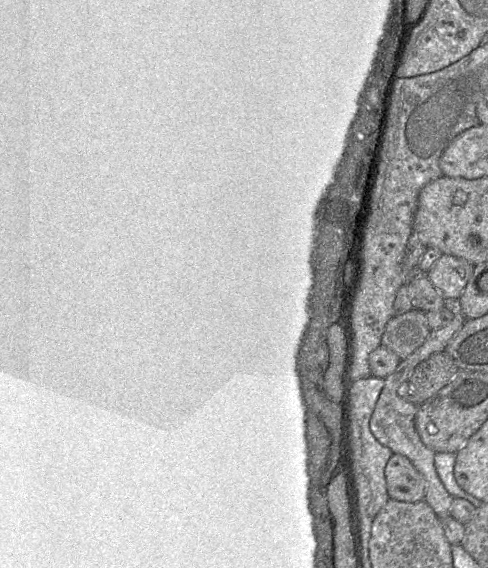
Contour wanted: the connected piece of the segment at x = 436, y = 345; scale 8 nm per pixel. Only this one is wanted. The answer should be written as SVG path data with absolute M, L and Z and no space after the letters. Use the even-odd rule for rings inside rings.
M458 312L452 321L438 329L431 330L426 341L407 358L402 359L396 370L385 378L384 387L375 405L370 419L370 429L376 439L383 445L389 447L394 453L407 457L418 471L422 474L426 482L426 493L424 500L432 507L439 518L450 515L452 497L441 482L435 468L435 452L428 448L421 440L416 427L415 416L418 405L406 401L398 394L401 384L408 381L414 368L432 354L446 349L448 343L462 327L466 318Z

